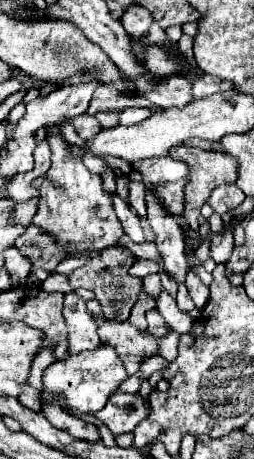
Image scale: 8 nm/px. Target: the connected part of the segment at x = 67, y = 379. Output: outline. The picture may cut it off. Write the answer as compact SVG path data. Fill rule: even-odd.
M101 345L95 351L83 351L77 355L67 355L65 359L55 361L47 367L43 375L45 393L43 403L59 403L67 405L73 413L97 413L105 407L107 399L117 393L119 385L129 379L123 361L111 345Z

